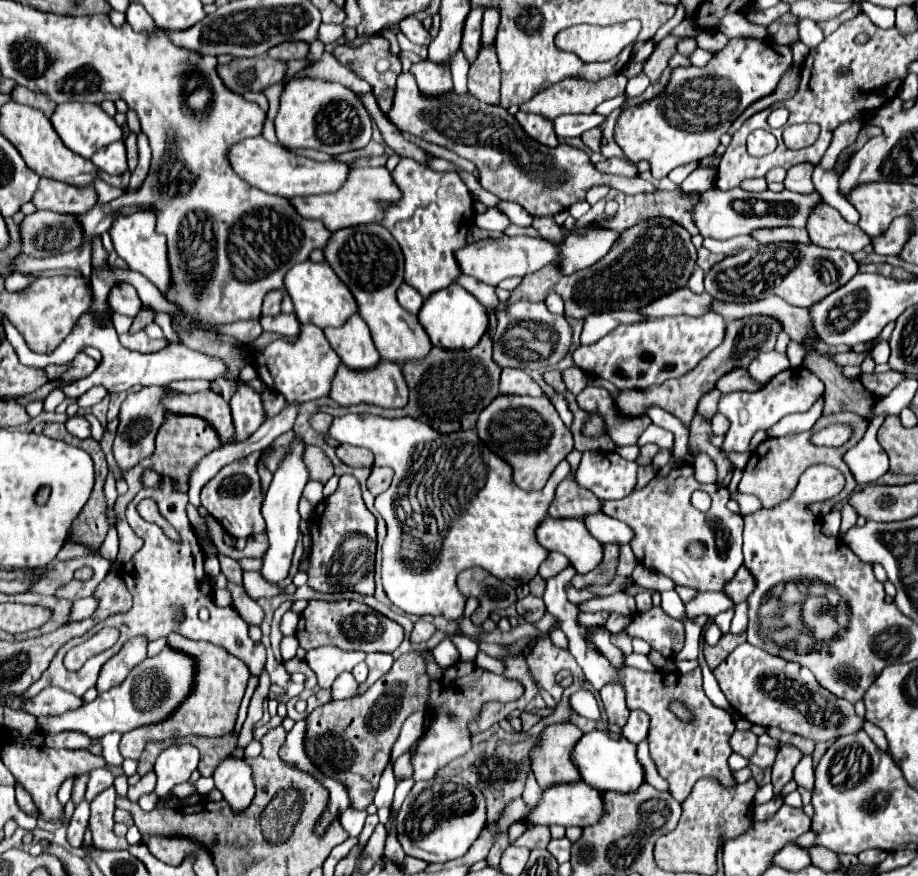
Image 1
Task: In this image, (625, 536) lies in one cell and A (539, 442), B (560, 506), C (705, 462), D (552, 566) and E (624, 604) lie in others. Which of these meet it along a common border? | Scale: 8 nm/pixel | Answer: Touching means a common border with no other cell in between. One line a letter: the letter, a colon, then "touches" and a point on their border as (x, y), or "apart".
A: apart
B: touches (592, 514)
C: apart
D: apart
E: apart

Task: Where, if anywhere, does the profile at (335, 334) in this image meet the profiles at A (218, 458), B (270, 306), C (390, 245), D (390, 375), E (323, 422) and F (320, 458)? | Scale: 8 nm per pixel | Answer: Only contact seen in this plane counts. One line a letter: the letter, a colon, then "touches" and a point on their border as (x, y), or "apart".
A: touches (331, 346)
B: apart
C: touches (370, 335)
D: touches (360, 370)
E: apart
F: apart

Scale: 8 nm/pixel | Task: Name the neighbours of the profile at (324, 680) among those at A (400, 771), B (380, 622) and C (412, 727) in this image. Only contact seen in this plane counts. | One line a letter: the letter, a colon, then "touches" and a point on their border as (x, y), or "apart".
A: apart
B: touches (338, 647)
C: apart

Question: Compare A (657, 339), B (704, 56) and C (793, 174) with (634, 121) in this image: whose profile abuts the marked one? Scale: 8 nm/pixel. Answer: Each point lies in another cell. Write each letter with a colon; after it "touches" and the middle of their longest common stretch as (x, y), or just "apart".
A: apart
B: touches (706, 64)
C: apart

